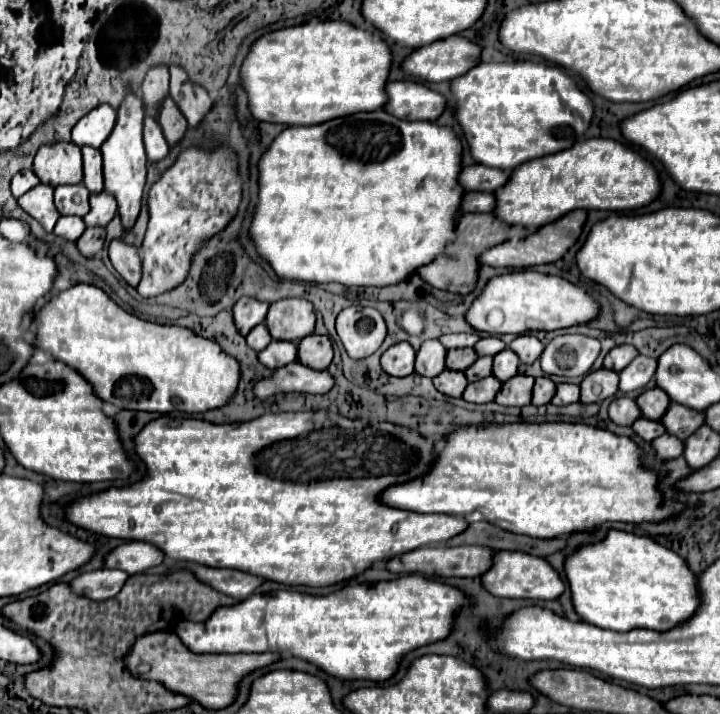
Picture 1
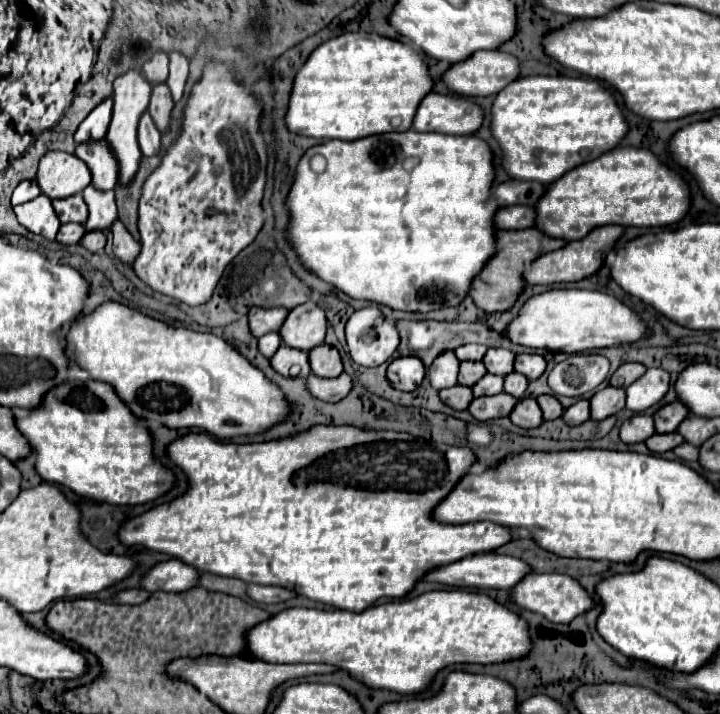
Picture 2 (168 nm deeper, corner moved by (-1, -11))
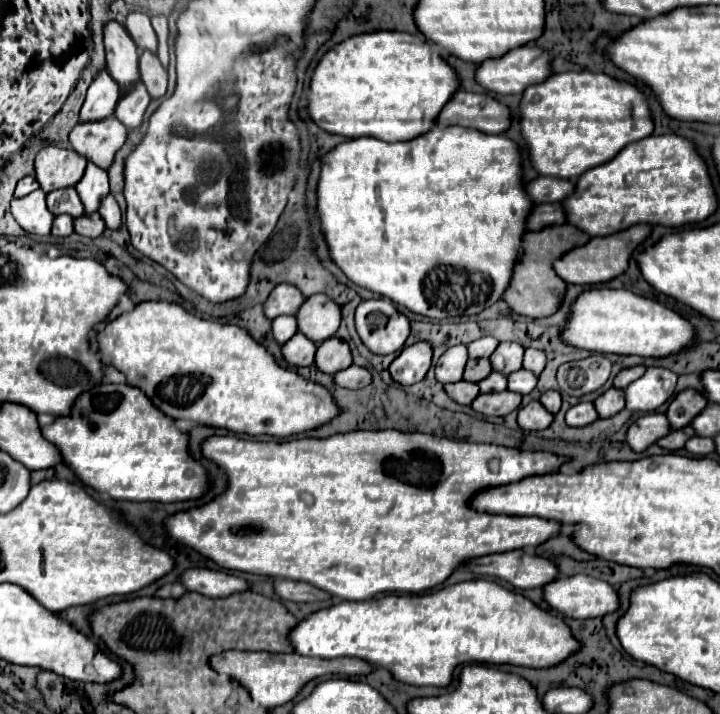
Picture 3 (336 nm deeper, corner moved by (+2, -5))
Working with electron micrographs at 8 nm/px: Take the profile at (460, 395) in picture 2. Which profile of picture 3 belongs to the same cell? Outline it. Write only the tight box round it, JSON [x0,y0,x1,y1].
[444,380,480,404]

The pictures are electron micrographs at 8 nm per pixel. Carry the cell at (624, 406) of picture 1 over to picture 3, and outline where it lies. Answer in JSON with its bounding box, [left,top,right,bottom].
[626,412,670,452]

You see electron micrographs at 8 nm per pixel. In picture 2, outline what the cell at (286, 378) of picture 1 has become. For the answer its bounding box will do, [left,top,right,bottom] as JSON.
[307,374,353,402]

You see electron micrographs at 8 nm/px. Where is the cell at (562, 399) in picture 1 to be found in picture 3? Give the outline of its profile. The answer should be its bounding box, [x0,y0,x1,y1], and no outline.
[566,402,598,426]

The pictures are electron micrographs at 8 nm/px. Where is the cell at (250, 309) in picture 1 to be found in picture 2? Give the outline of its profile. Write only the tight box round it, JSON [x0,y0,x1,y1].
[249,306,289,336]

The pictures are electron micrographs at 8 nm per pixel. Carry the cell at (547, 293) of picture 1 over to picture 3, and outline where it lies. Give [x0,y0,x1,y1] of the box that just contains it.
[560,288,694,356]

